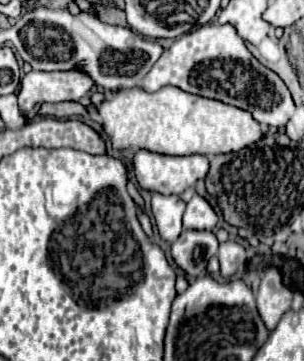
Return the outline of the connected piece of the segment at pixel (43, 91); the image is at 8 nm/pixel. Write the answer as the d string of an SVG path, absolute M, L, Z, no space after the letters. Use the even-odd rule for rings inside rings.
M80 67L72 71L30 71L22 77L18 91L18 107L22 115L28 115L34 105L42 103L62 103L62 101L78 101L90 93L94 87L92 77L84 75Z

